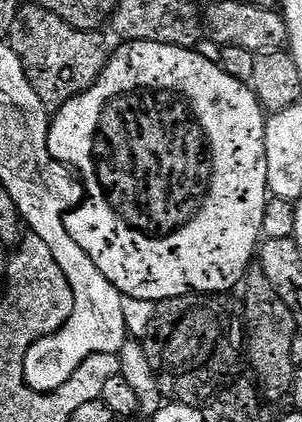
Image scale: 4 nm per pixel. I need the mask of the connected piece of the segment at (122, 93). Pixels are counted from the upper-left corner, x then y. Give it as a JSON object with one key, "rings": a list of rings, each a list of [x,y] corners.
{"rings":[[[123,42],[118,45],[120,48],[114,49],[113,55],[108,59],[105,70],[100,74],[99,81],[89,90],[85,90],[80,96],[75,96],[69,102],[62,104],[54,113],[53,119],[50,121],[51,129],[49,130],[49,150],[51,151],[52,161],[72,161],[77,162],[78,168],[82,171],[84,179],[83,185],[85,191],[89,194],[86,200],[83,213],[77,217],[63,219],[65,226],[69,230],[69,238],[73,238],[73,242],[77,242],[77,246],[81,246],[81,250],[85,250],[85,254],[89,254],[89,258],[93,258],[93,262],[97,266],[97,270],[101,270],[101,274],[105,274],[105,278],[109,278],[109,282],[113,282],[113,286],[118,292],[124,296],[132,296],[133,298],[141,298],[142,300],[172,300],[178,296],[189,296],[192,294],[227,294],[232,290],[234,284],[237,286],[244,283],[244,276],[248,268],[253,264],[257,256],[257,249],[261,244],[263,236],[263,223],[265,222],[265,206],[269,199],[267,190],[267,159],[265,158],[265,130],[267,129],[267,116],[265,109],[256,98],[254,92],[246,83],[238,81],[228,74],[225,69],[220,67],[218,63],[209,58],[205,58],[198,50],[190,48],[178,48],[177,46],[169,46],[161,42]]]}

